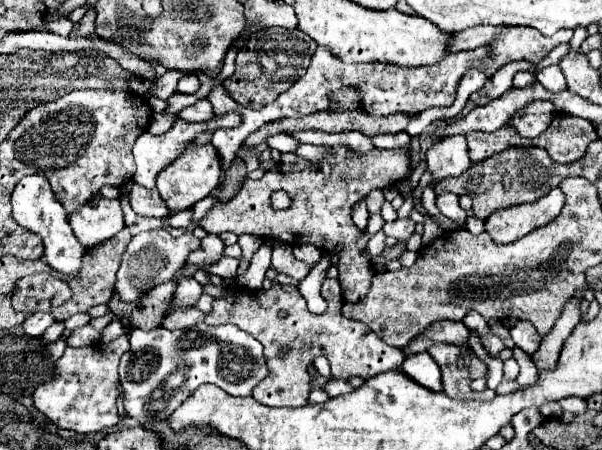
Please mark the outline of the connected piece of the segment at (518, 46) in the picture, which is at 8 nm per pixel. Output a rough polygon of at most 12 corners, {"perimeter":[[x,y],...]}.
{"perimeter":[[502,28],[486,44],[490,58],[474,62],[490,78],[514,60],[536,66],[572,29],[546,38],[534,28]]}

